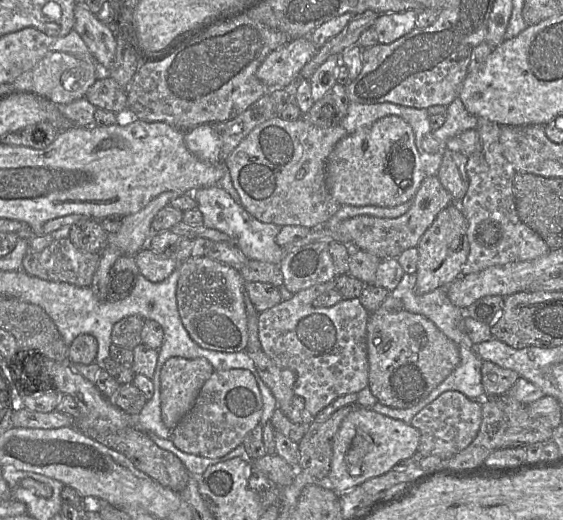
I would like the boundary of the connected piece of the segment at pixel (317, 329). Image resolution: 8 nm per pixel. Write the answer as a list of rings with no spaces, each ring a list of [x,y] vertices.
[[[333,281],[314,285],[258,315],[262,350],[279,368],[293,372],[294,395],[304,399],[313,417],[339,397],[357,394],[369,384],[367,322],[370,313],[359,298],[342,299],[329,308],[313,306],[319,295],[332,289],[335,289]]]

